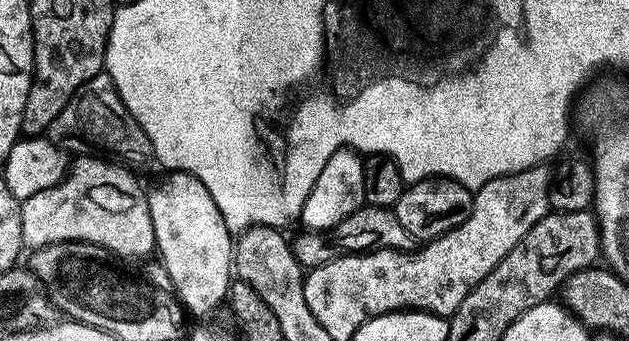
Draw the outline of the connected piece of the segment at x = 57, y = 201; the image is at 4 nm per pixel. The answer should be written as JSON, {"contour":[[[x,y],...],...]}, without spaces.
{"contour":[[[82,156],[76,157],[76,162],[72,161],[68,165],[67,173],[64,174],[63,179],[57,183],[53,188],[45,188],[45,192],[37,192],[37,196],[29,196],[22,199],[19,211],[21,212],[21,236],[23,237],[23,245],[27,248],[38,248],[41,246],[48,246],[54,242],[88,242],[94,246],[105,248],[109,252],[113,252],[116,256],[124,260],[143,260],[148,256],[156,253],[155,236],[153,232],[153,223],[150,220],[149,204],[147,203],[147,195],[144,187],[139,187],[139,182],[134,178],[130,169],[116,166],[113,162],[104,162],[102,158],[85,158]]]}

